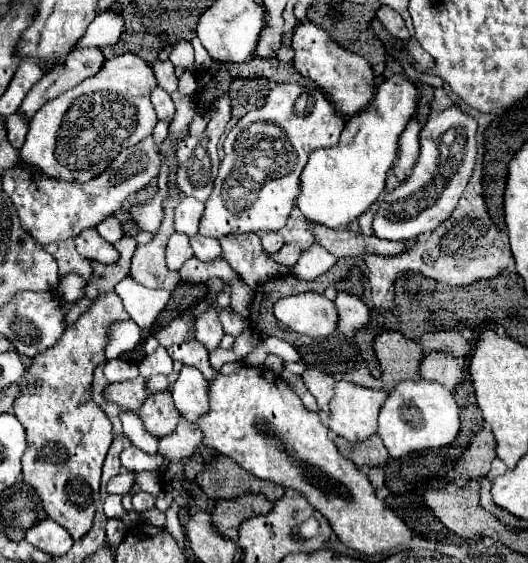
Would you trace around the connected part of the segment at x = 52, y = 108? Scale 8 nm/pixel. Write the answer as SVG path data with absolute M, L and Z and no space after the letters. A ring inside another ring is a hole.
M124 53L106 61L96 75L50 99L34 113L20 157L56 179L76 179L82 183L94 179L122 149L152 135L158 121L150 103L154 85L158 83L152 67L140 57Z

